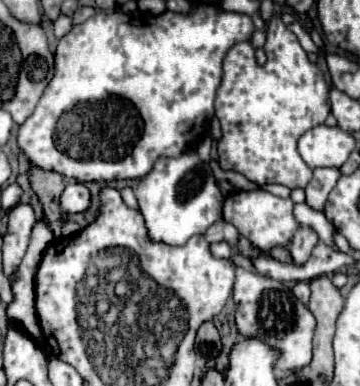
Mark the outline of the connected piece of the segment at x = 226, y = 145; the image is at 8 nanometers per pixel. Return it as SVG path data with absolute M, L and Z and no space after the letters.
M279 17L269 21L267 43L263 49L267 53L265 65L257 65L249 43L233 45L223 61L223 81L215 101L215 113L223 129L219 141L219 165L243 173L249 181L261 187L281 183L289 189L297 189L309 183L305 187L305 203L311 209L323 211L327 195L339 179L339 169L311 171L297 151L299 137L313 125L325 123L329 115L323 71L309 61L295 33L291 33Z

